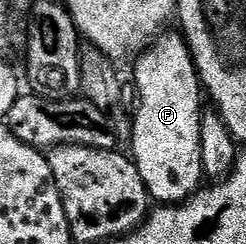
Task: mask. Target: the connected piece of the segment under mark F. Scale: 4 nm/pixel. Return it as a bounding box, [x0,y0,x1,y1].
[128,34,204,205]

